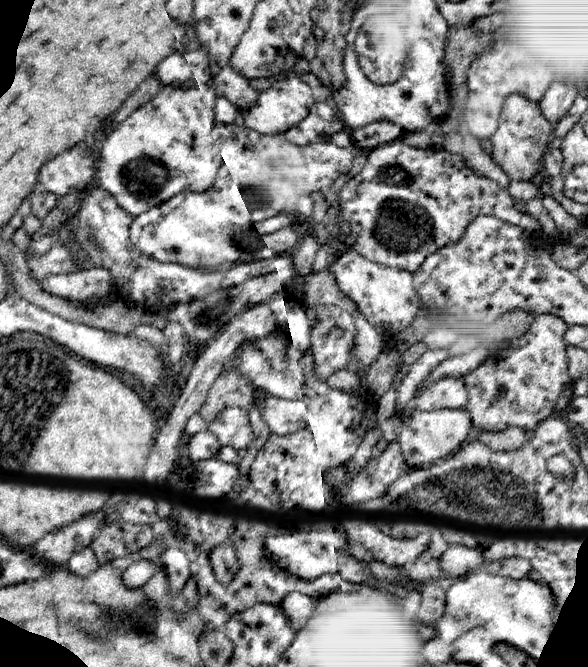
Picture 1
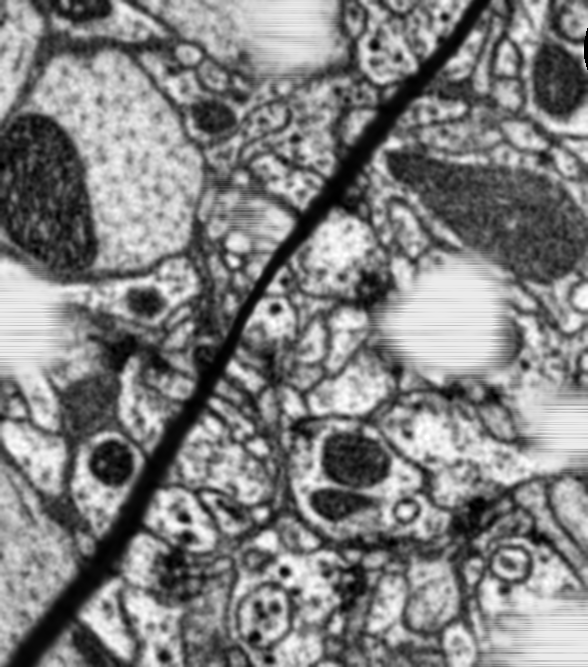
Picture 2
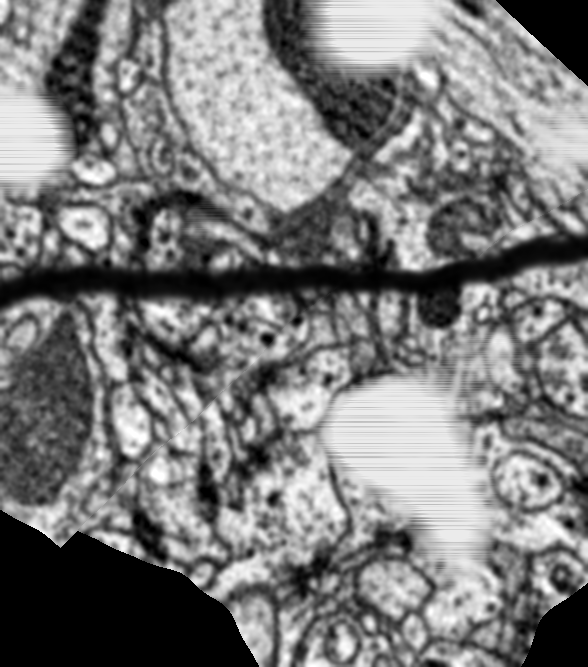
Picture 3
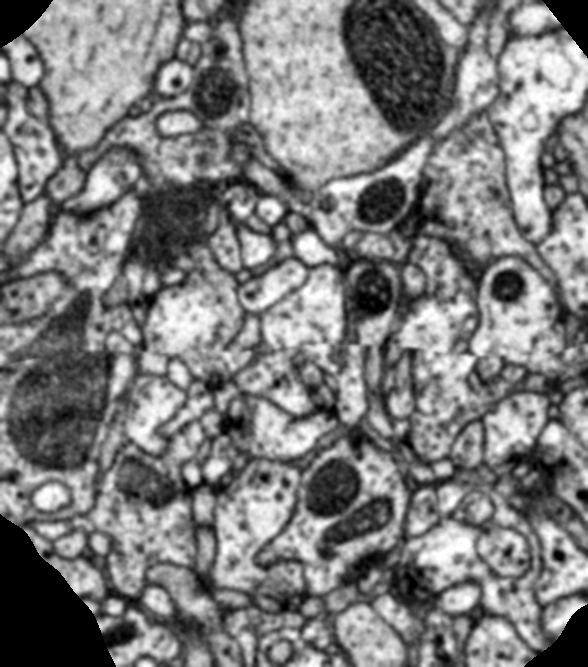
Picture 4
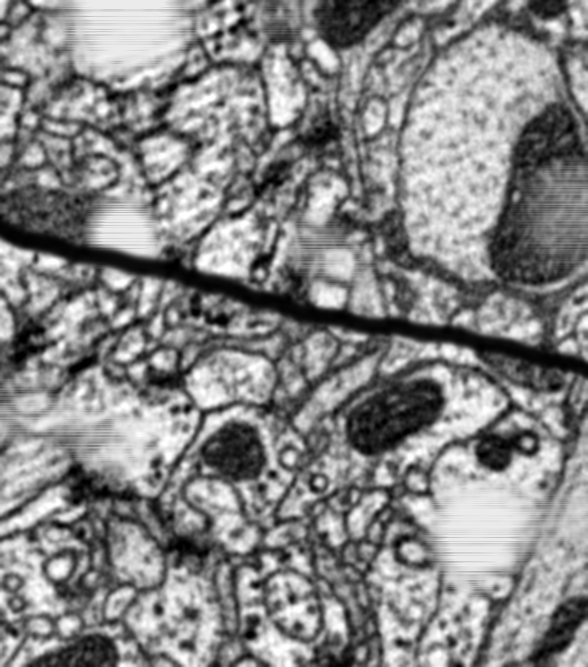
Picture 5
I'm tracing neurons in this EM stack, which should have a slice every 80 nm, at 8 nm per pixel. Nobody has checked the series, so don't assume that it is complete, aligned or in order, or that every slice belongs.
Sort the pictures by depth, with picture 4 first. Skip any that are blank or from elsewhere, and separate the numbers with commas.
4, 2, 1, 3, 5

